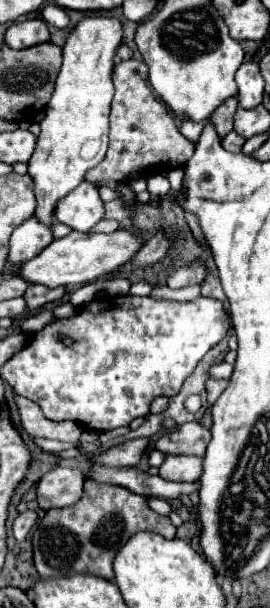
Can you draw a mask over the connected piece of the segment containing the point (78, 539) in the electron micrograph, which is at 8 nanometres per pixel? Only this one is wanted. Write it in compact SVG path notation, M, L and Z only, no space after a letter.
M85 482L79 502L67 508L45 512L33 534L35 568L41 578L59 578L75 574L95 574L97 578L113 580L113 558L123 548L123 542L137 532L157 532L165 538L175 538L175 526L169 518L159 516L147 504L147 498L115 484Z

